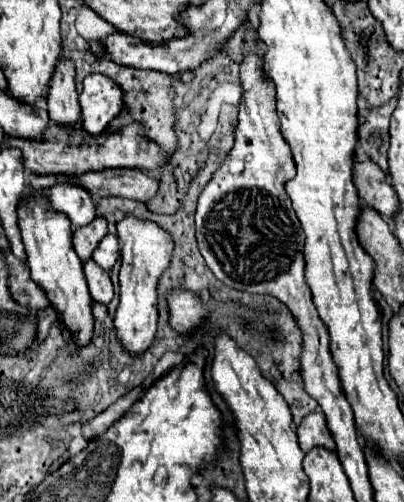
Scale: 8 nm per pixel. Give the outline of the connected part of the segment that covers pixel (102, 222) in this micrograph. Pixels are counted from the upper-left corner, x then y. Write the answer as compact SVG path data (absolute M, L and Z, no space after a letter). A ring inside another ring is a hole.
M98 216L92 224L86 224L82 228L74 230L74 250L76 254L86 260L92 256L98 242L108 234L108 220Z

